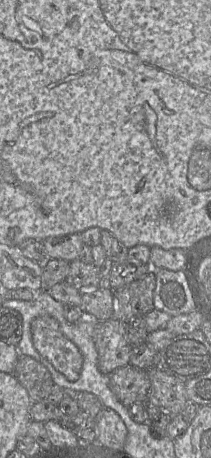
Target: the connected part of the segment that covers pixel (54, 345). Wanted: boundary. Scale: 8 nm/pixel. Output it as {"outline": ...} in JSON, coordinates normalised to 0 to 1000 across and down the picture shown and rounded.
{"outline":[[[237,688],[166,694],[147,705],[166,762],[327,832],[365,832],[384,817],[393,775],[294,725],[280,703]]]}

